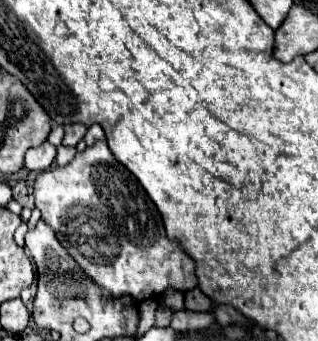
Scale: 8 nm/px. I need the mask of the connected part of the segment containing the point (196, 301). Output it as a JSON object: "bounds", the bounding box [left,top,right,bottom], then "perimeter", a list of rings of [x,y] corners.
{"bounds":[186,290,212,312],"perimeter":[[[192,290],[192,292],[186,292],[186,310],[192,310],[192,312],[208,312],[212,306],[212,302],[208,300],[206,294],[202,294],[202,290]]]}

